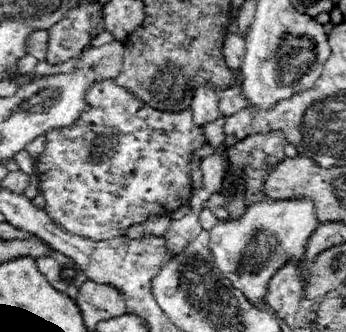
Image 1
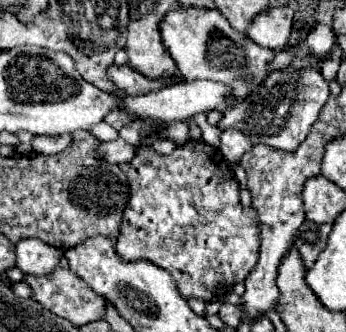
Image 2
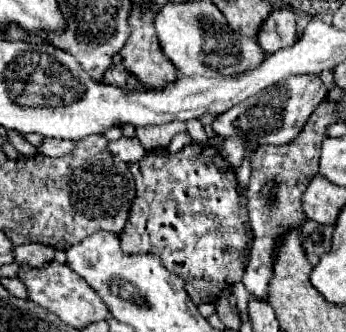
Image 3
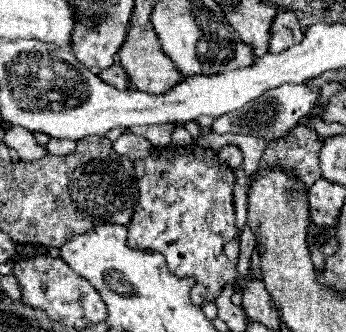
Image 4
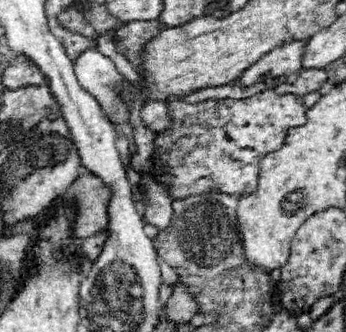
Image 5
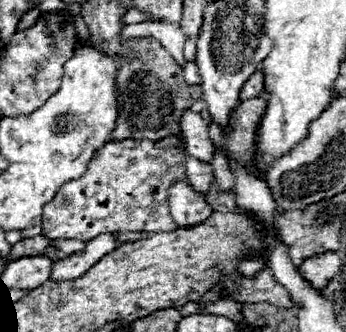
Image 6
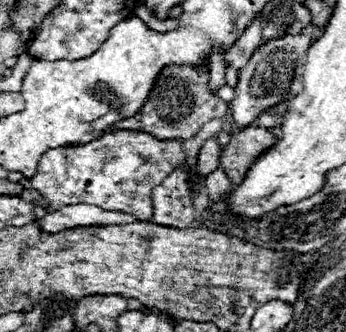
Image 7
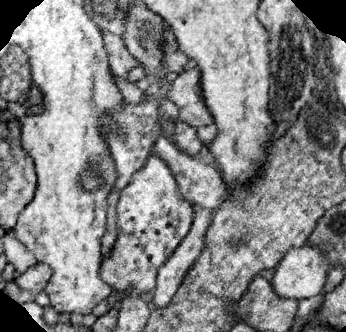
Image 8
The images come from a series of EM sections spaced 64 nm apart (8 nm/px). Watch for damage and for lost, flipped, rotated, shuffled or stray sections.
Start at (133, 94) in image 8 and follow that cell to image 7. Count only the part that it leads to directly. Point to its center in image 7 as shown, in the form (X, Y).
(217, 61)

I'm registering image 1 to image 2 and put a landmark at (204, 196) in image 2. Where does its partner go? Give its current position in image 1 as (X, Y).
(136, 188)

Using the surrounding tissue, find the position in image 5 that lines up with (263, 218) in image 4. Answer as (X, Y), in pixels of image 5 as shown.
(208, 68)

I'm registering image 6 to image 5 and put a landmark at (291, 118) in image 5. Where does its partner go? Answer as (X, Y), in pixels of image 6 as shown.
(53, 210)

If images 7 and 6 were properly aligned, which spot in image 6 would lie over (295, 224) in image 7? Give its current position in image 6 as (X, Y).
(308, 176)

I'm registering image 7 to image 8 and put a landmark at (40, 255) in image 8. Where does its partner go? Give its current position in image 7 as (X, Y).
(29, 96)

